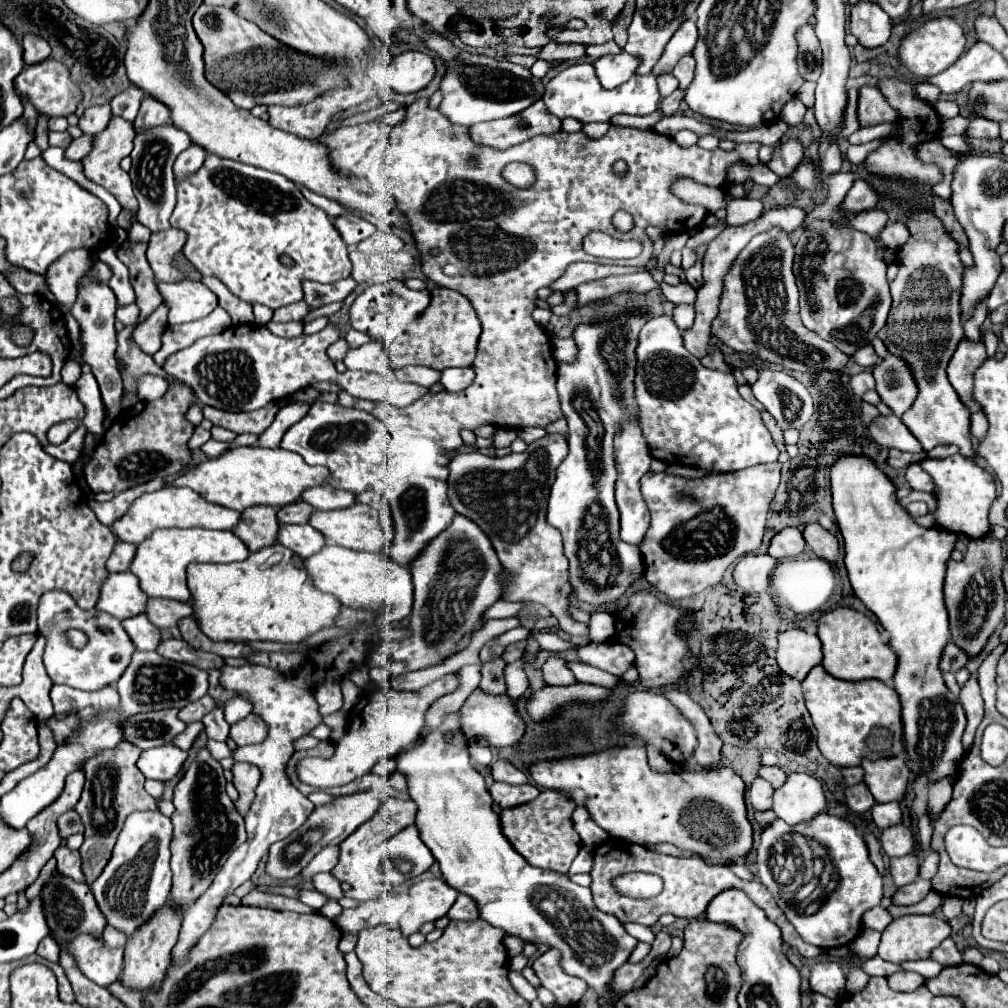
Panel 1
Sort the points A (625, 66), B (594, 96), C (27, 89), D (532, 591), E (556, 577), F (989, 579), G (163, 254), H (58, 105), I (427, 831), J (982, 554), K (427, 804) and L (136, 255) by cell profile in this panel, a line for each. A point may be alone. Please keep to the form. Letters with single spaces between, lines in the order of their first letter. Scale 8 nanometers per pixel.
A
B
C H
D E
F J
G
I K
L

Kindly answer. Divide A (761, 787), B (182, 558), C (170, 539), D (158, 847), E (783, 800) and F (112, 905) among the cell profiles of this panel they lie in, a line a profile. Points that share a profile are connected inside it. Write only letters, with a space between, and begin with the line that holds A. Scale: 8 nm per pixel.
A
B C
D F
E

